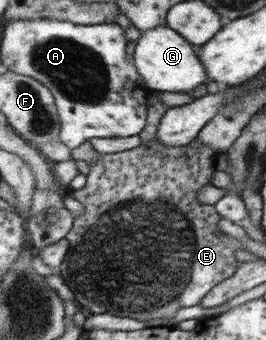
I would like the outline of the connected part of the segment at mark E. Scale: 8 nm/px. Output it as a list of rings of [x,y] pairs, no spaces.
[[[158,91],[151,92],[151,94],[147,98],[148,126],[139,134],[141,144],[133,149],[101,155],[97,161],[88,162],[89,173],[87,174],[86,188],[75,190],[72,194],[72,197],[84,206],[84,212],[75,216],[72,227],[67,231],[70,250],[68,250],[66,258],[64,258],[62,264],[59,266],[58,272],[74,293],[76,302],[87,314],[104,314],[104,312],[110,312],[110,314],[116,314],[116,316],[120,317],[130,316],[130,318],[136,318],[138,316],[140,320],[146,321],[160,317],[171,317],[180,309],[200,305],[216,285],[219,285],[222,280],[234,276],[234,273],[242,264],[238,261],[236,252],[238,250],[245,250],[244,244],[238,238],[234,238],[234,236],[228,234],[221,235],[220,228],[218,228],[218,222],[220,222],[221,218],[220,214],[216,212],[214,205],[202,204],[202,201],[198,200],[198,193],[207,184],[212,182],[212,178],[216,174],[218,152],[211,146],[198,141],[198,138],[190,144],[181,147],[162,144],[158,140],[158,137],[156,137],[156,129],[162,123],[162,118],[166,115],[169,106],[163,103],[163,100],[160,100],[161,95]]]

